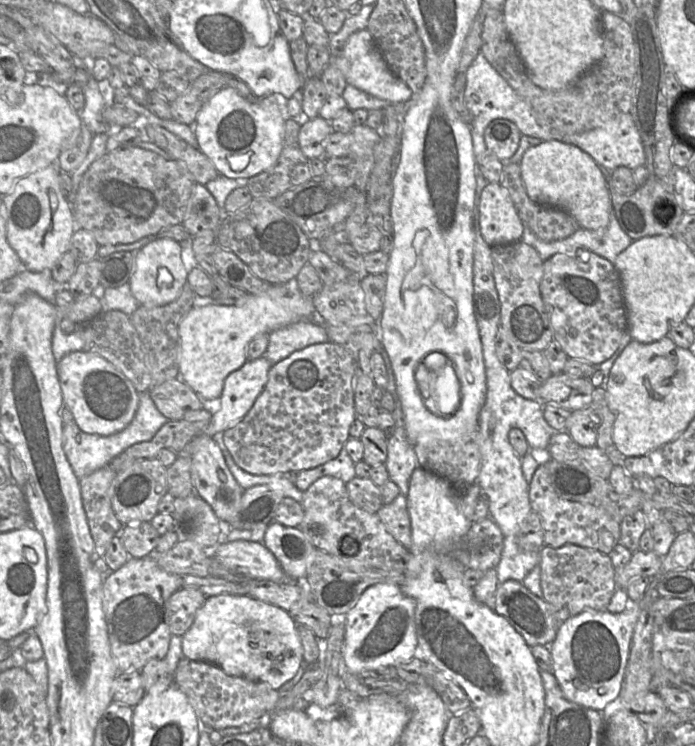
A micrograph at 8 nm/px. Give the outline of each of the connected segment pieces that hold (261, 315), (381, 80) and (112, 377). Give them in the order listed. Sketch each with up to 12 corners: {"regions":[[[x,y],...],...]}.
{"regions":[[[296,280],[242,306],[194,305],[179,324],[179,378],[220,398],[246,347],[315,314]],[[367,29],[331,62],[347,84],[392,105],[414,95]],[[82,350],[57,363],[82,431],[133,420],[139,393],[111,362]]]}

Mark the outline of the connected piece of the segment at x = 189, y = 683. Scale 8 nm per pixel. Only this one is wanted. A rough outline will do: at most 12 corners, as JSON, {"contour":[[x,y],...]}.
{"contour":[[182,657],[174,684],[222,730],[272,711],[269,684]]}

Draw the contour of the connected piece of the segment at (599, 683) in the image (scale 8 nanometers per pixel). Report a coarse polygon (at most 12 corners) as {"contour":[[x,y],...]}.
{"contour":[[642,602],[584,611],[549,647],[567,700],[619,695]]}

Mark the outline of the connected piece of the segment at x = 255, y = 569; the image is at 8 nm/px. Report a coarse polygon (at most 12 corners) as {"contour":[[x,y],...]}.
{"contour":[[261,542],[212,547],[230,571],[256,580],[293,581]]}

